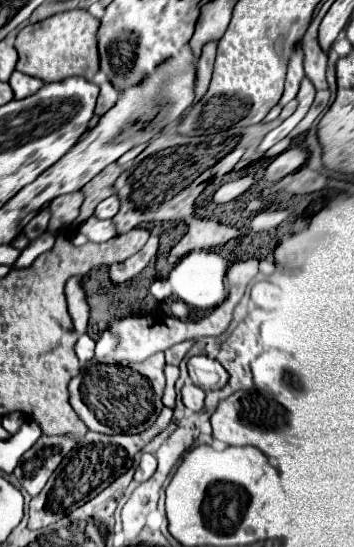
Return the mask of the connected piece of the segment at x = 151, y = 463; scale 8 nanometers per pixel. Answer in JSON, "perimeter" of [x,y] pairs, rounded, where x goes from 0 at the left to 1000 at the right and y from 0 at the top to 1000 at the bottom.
{"perimeter":[[[404,828],[398,832],[398,843],[393,843],[393,854],[381,861],[381,879],[415,879],[444,857],[444,839],[427,832],[427,828]]]}

